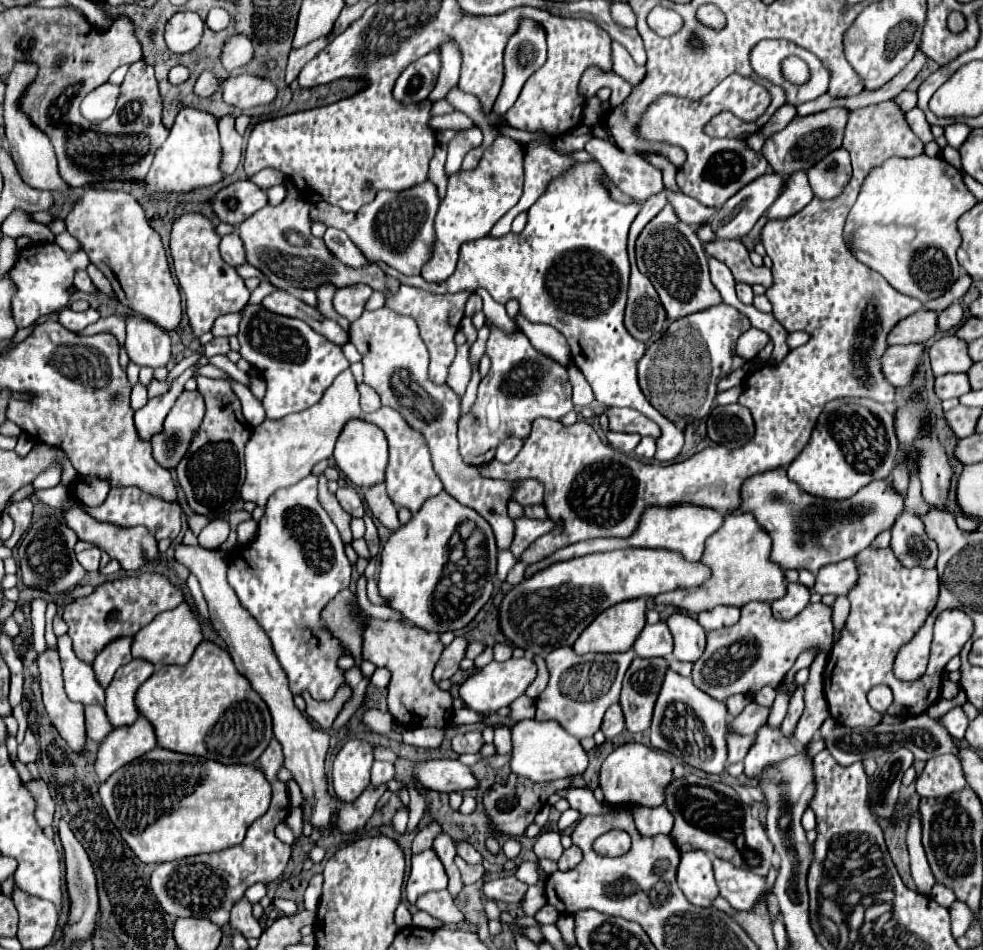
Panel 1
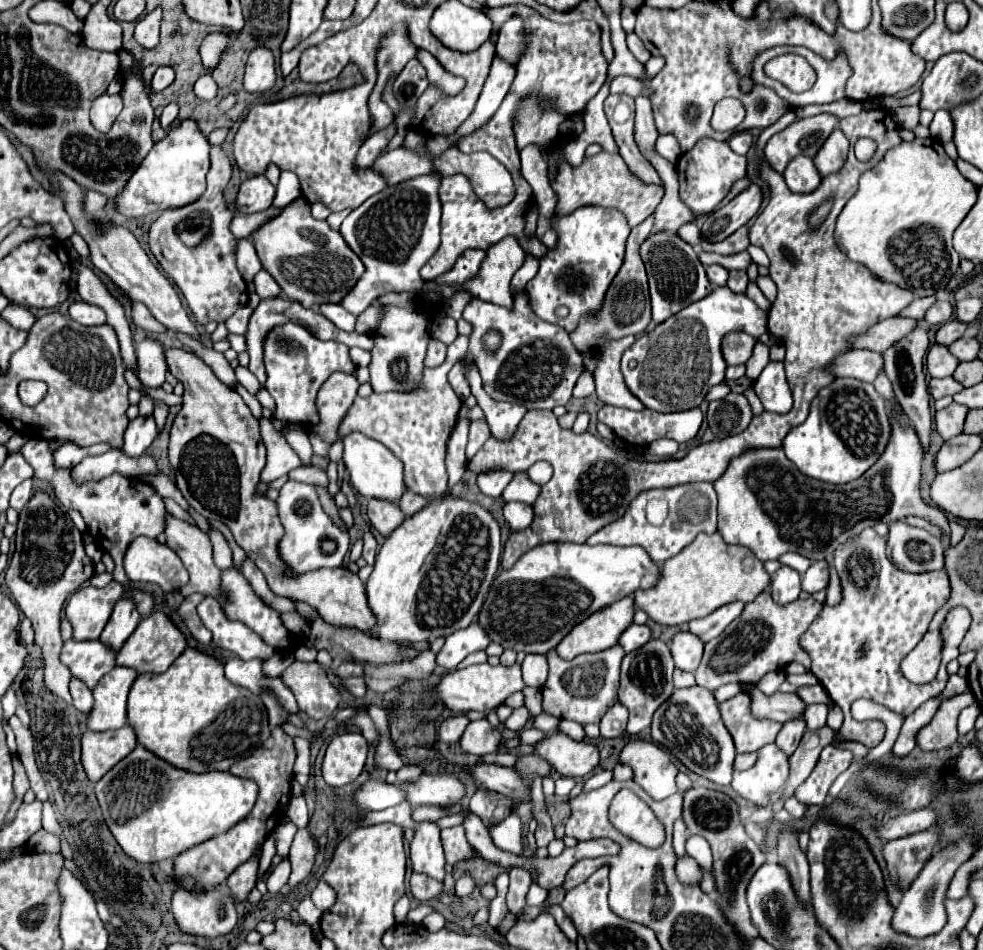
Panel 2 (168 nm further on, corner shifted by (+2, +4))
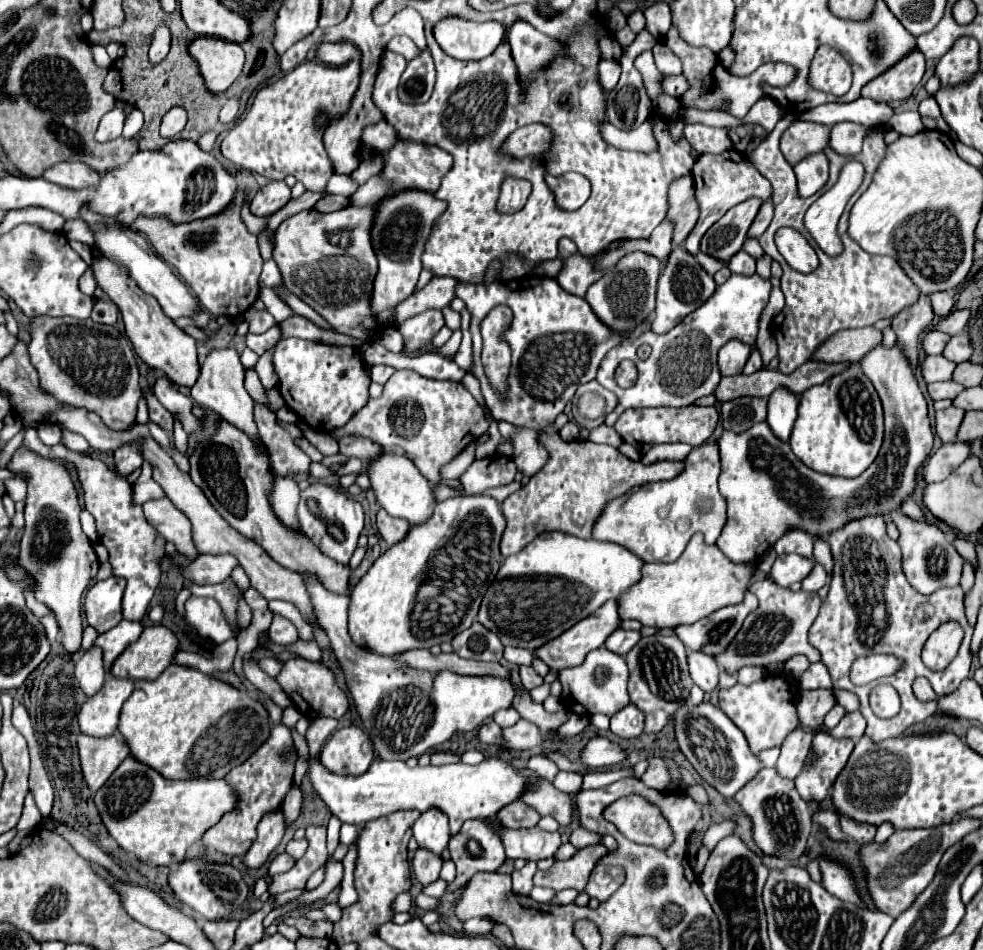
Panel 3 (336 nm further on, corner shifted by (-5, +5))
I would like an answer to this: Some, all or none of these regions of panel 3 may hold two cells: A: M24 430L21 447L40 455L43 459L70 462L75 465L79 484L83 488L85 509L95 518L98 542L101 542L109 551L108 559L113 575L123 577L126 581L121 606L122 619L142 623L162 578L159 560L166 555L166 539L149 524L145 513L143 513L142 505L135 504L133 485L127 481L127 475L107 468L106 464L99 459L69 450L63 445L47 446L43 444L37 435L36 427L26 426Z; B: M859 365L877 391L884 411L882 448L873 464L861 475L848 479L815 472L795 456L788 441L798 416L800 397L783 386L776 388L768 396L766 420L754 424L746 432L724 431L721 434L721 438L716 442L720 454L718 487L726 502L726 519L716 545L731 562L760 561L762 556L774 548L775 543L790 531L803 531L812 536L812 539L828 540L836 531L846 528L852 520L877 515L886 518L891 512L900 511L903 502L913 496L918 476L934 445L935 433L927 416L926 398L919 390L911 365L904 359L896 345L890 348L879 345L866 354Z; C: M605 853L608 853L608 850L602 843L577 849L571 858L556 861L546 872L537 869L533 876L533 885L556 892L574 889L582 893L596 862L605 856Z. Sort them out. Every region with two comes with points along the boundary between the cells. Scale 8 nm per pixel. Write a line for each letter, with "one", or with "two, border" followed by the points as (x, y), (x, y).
A: one
B: two, border (766, 419), (770, 429), (787, 441)
C: one

